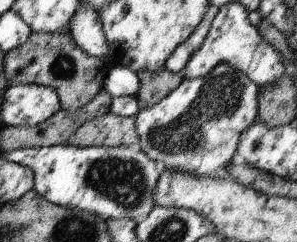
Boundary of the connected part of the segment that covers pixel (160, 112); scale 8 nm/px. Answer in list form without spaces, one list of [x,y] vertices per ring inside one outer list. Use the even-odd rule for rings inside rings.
[[[218,64],[203,78],[184,78],[159,104],[140,109],[135,126],[140,147],[151,160],[161,160],[169,170],[219,178],[237,157],[241,134],[258,120],[258,86],[241,70]]]

